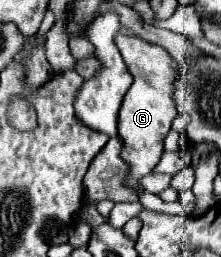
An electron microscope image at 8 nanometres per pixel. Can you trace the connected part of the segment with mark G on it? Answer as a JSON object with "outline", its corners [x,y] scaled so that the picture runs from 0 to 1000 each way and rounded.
{"outline":[[[529,132],[520,156],[566,233],[566,257],[602,288],[602,327],[557,381],[538,467],[529,467],[529,529],[557,553],[548,615],[584,638],[584,685],[566,693],[566,724],[638,755],[647,732],[629,716],[629,693],[665,685],[674,661],[710,646],[738,599],[738,545],[774,498],[783,459],[801,451],[783,397],[783,319],[801,304],[801,280],[783,265],[783,233],[765,202],[738,195],[729,179],[656,163],[629,140],[575,140],[575,132]]]}

